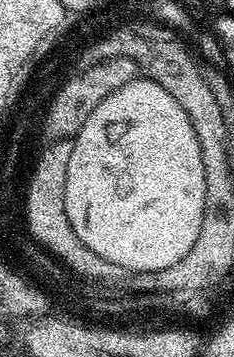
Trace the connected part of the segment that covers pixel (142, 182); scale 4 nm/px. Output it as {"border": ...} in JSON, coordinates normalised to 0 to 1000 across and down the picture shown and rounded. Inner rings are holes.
{"border":[[[577,216],[410,294],[308,403],[303,448],[286,448],[278,580],[321,661],[406,717],[509,739],[538,762],[662,762],[778,728],[859,658],[872,487],[833,359],[816,359],[816,336],[799,336],[799,314],[765,303],[761,283],[645,221]]]}

